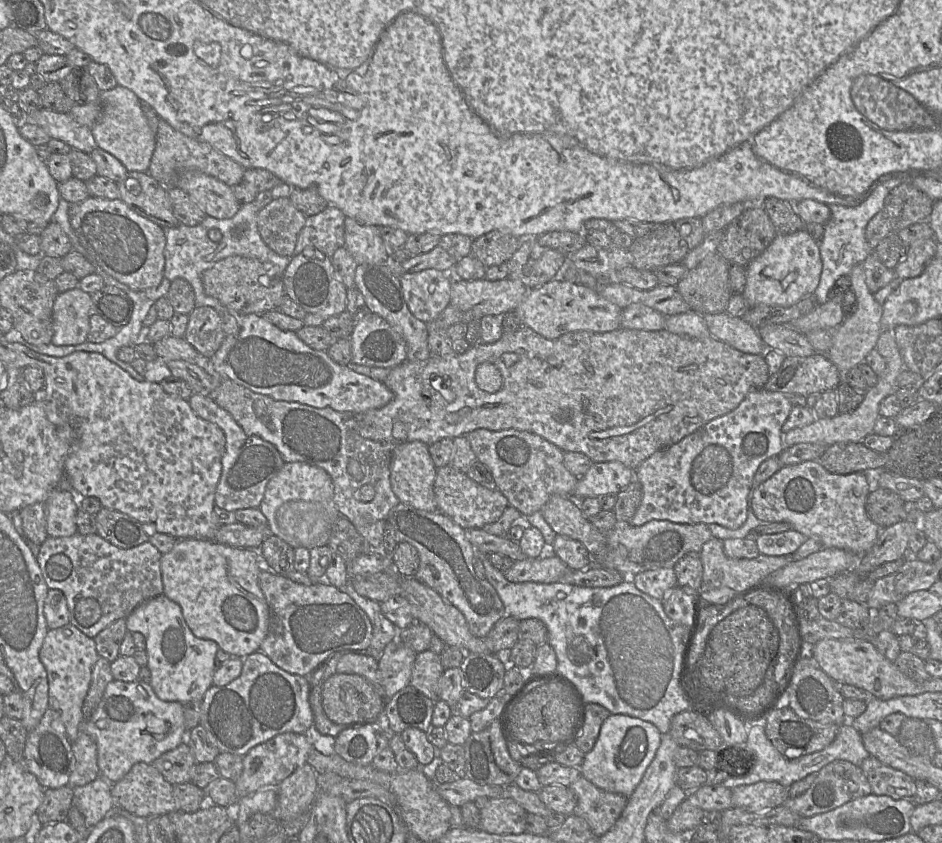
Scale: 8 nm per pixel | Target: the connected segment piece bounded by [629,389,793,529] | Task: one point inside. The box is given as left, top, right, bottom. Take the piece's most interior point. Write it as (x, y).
(706, 477)

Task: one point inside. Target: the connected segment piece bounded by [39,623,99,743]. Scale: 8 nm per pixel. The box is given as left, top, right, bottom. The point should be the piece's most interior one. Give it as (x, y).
(68, 655)

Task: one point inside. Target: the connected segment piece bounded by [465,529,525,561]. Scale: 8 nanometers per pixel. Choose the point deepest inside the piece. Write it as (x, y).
(484, 542)

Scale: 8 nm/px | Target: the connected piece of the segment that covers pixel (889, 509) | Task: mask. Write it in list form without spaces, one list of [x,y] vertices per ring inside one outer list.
[[[870,479],[870,493],[865,509],[868,517],[881,528],[888,528],[906,520],[905,501],[895,492],[878,487]]]

